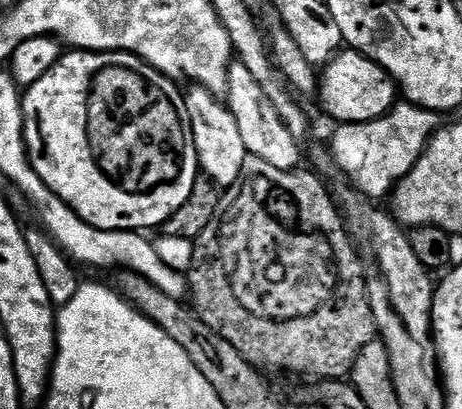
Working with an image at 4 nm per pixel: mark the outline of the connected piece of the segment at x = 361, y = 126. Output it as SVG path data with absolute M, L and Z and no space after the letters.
M406 101L395 106L379 119L368 123L345 123L336 126L331 139L331 155L335 163L351 178L351 183L368 200L386 200L393 185L403 179L417 165L427 148L427 142L437 130L436 112L427 111Z

